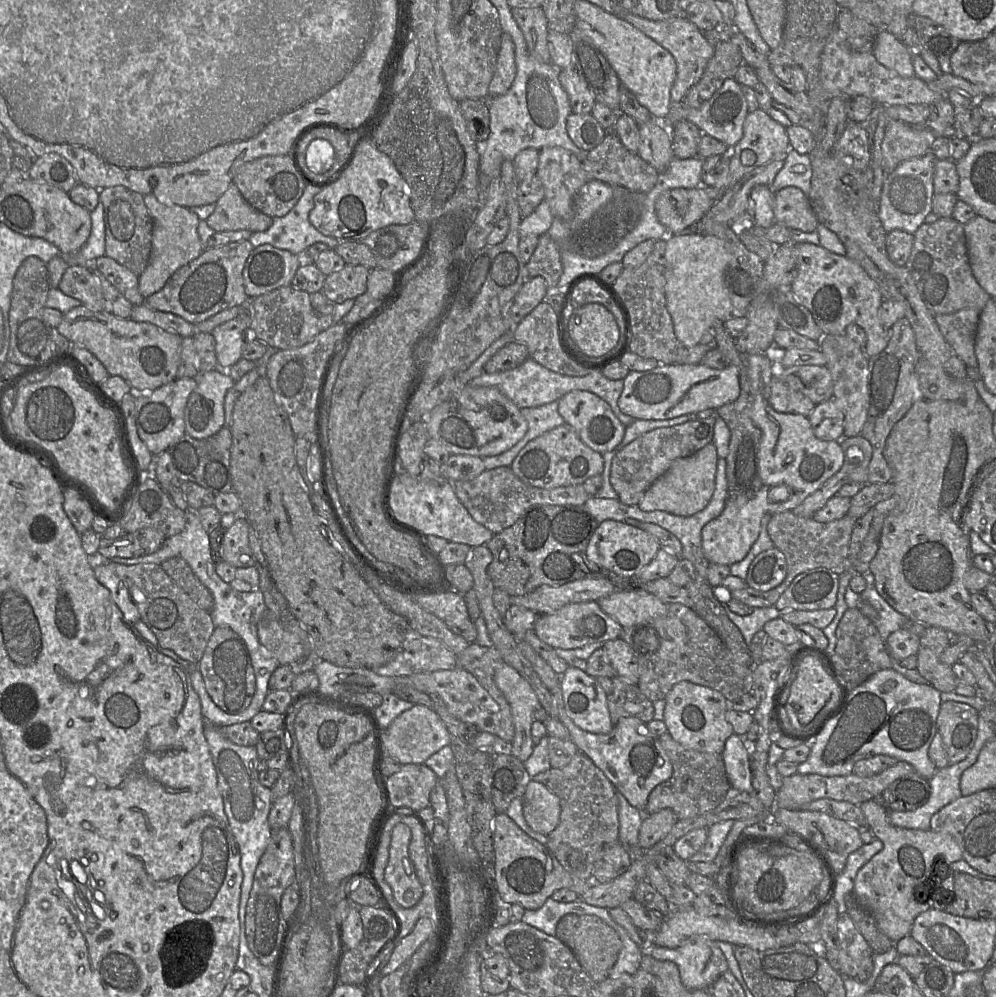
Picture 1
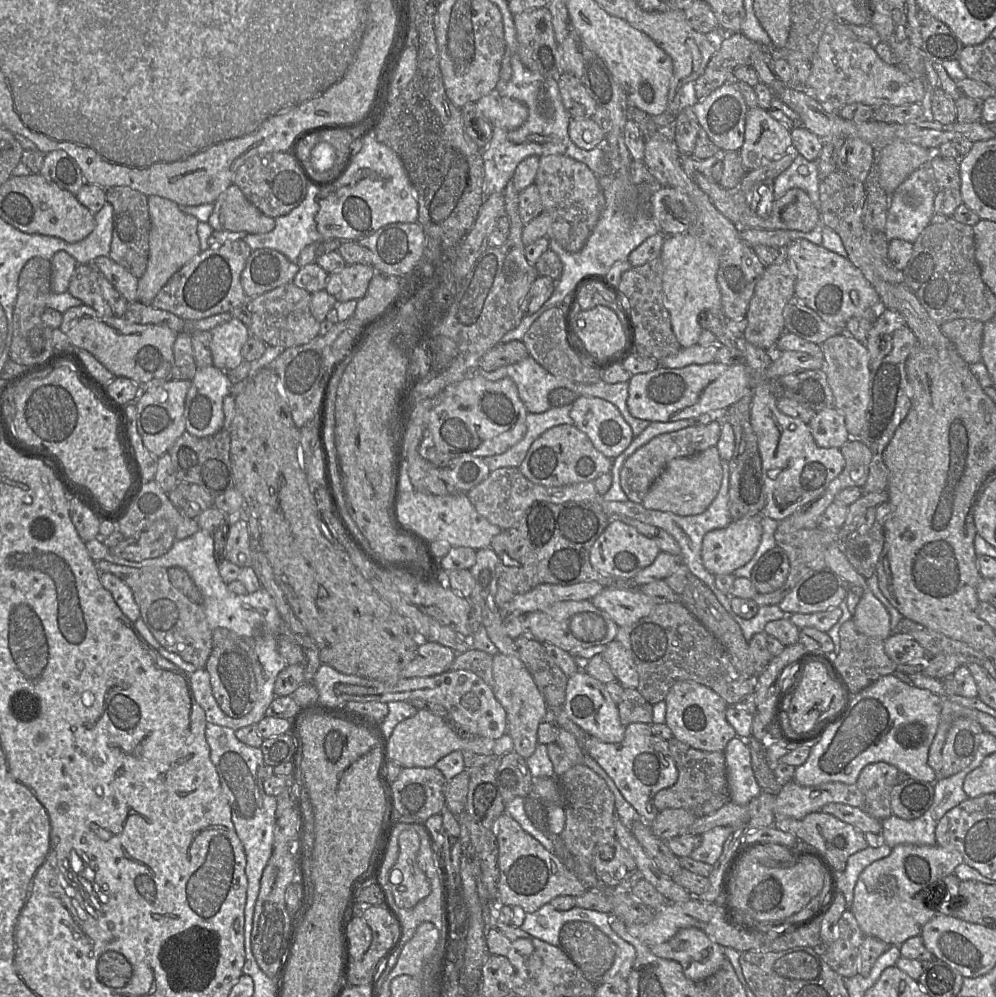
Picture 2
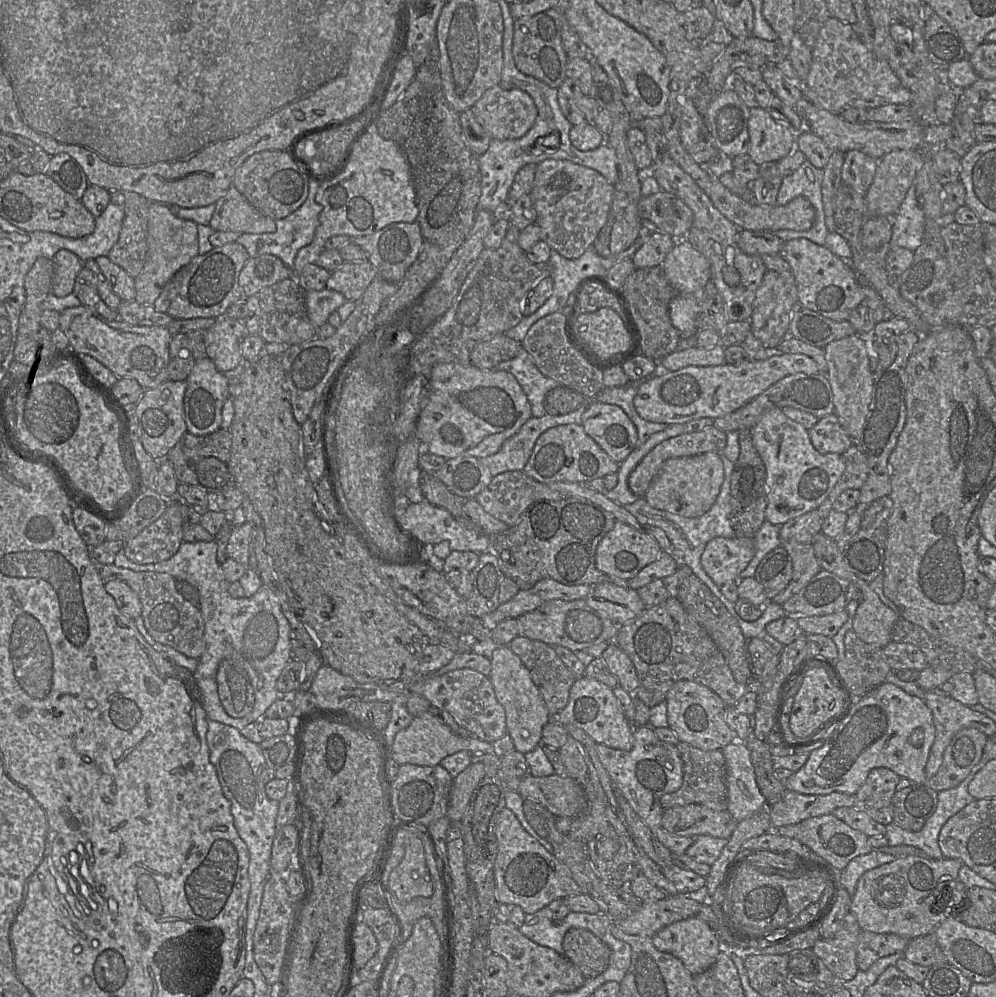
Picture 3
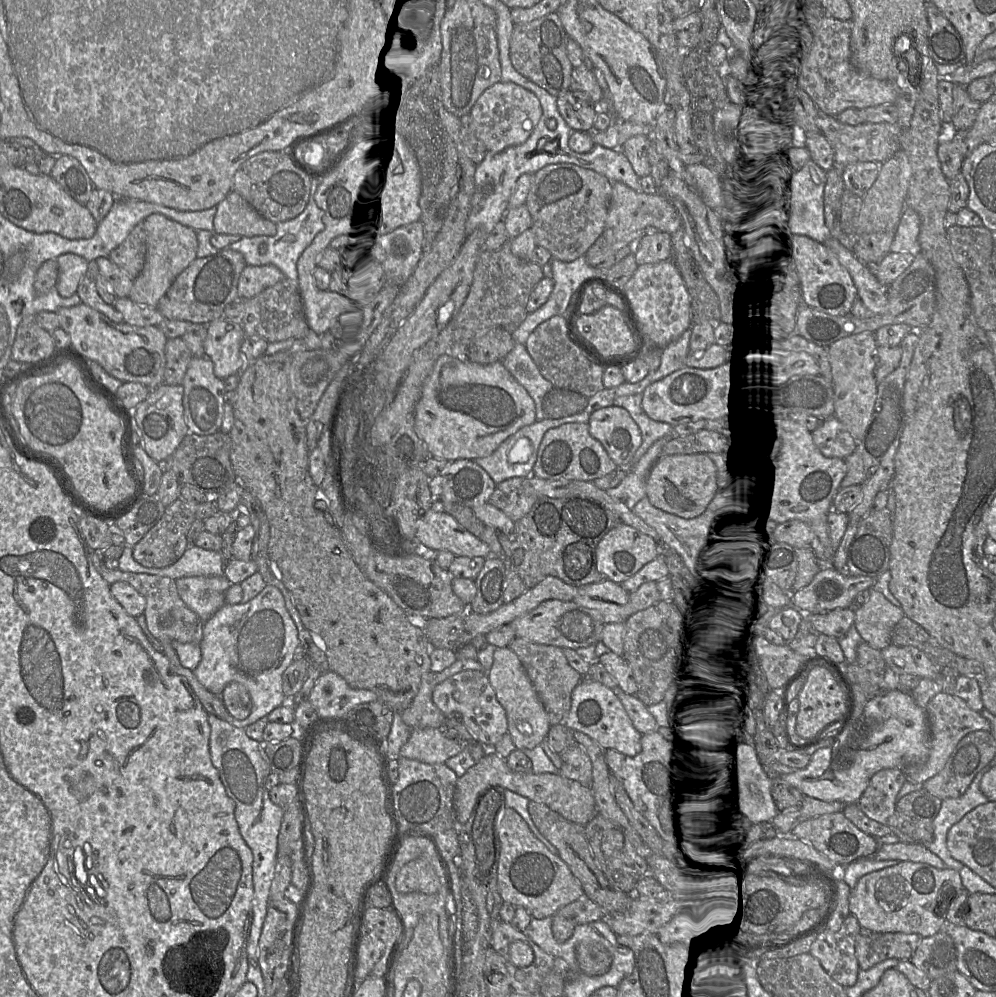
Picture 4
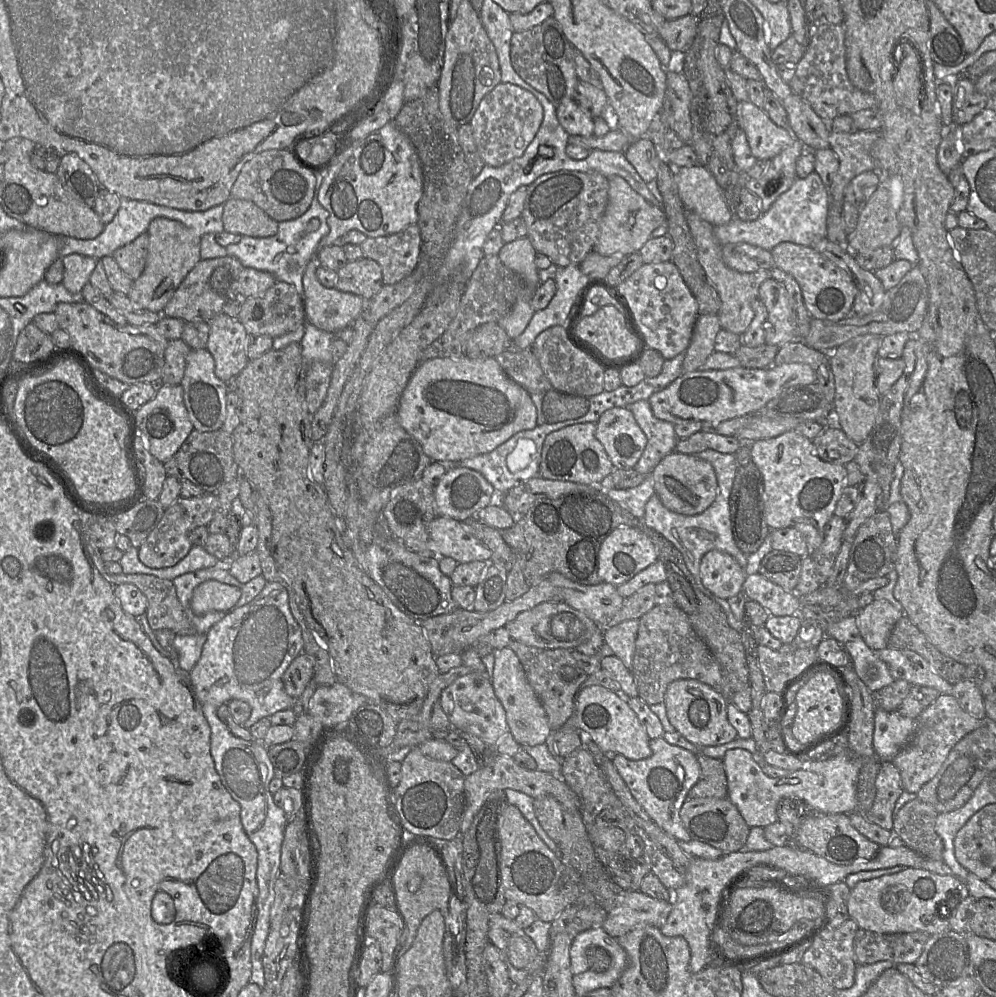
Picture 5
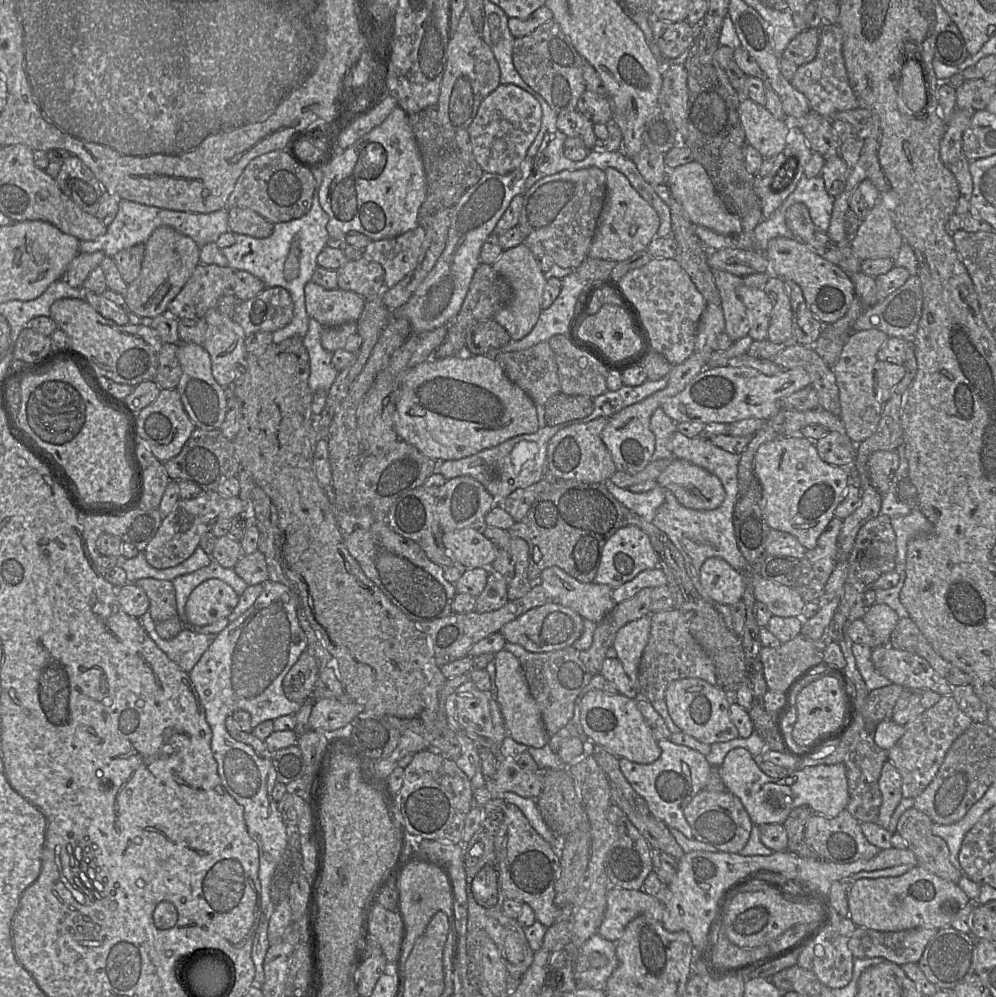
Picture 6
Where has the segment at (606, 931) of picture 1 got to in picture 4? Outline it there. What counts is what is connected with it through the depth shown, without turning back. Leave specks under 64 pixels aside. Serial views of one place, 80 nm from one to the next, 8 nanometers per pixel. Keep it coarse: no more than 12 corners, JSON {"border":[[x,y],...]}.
{"border":[[581,941],[575,953],[579,972],[602,976],[612,955],[600,942]]}

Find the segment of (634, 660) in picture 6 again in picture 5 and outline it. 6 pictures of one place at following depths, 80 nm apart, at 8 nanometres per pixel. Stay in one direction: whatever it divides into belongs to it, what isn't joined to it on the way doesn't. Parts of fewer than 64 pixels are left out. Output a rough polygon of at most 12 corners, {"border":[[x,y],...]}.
{"border":[[639,619],[603,630],[604,642],[631,672]]}

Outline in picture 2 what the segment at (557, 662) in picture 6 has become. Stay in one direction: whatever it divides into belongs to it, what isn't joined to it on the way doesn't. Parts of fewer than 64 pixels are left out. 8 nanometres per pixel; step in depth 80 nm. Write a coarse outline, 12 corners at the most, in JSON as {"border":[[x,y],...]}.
{"border":[[539,641],[514,642],[547,706],[563,707],[569,677]]}

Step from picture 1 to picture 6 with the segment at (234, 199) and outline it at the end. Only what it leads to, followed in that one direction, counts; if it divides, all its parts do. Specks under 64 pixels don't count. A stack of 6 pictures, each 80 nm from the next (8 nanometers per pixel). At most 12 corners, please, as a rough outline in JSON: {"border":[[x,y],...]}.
{"border":[[251,209],[228,210],[234,234],[268,238],[275,224]]}

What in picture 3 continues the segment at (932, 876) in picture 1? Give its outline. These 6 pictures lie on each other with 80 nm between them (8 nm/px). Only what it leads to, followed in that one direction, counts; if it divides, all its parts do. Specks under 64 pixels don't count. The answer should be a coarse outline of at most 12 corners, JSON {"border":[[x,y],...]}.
{"border":[[907,856],[865,872],[851,899],[860,929],[914,939],[963,862]]}

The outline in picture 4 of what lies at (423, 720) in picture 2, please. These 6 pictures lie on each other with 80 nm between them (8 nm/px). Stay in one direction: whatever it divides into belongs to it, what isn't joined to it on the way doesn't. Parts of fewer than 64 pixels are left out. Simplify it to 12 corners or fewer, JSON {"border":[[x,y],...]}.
{"border":[[414,728],[399,756],[443,764],[463,741],[440,728]]}

